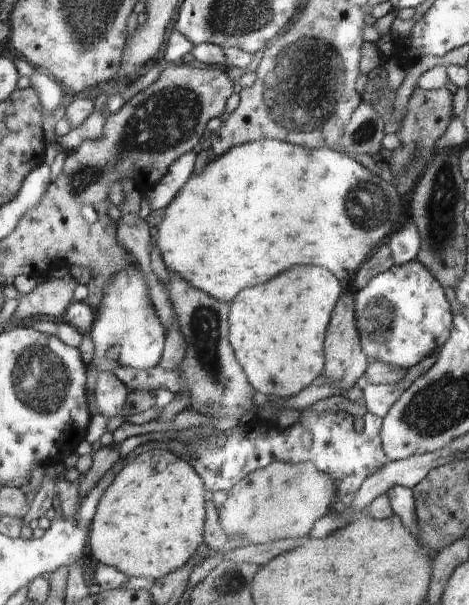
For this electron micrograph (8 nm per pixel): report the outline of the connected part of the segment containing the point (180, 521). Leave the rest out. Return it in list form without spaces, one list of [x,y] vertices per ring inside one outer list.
[[[153,448],[141,453],[117,473],[101,497],[89,528],[90,553],[96,561],[115,567],[127,578],[140,576],[160,580],[189,563],[202,543],[204,488],[205,484],[197,470],[170,450]]]

